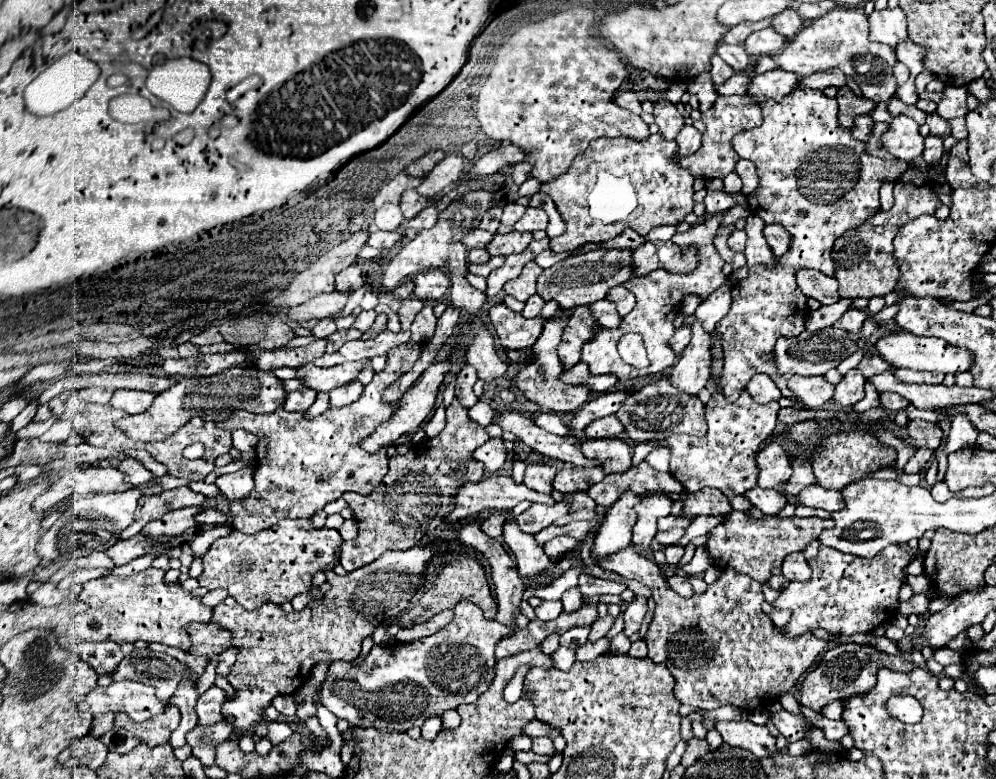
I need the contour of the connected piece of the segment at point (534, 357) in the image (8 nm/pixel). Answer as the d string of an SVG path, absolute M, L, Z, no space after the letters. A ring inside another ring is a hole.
M559 308L557 314L553 318L549 318L543 326L543 334L539 336L539 340L533 344L533 354L531 354L531 360L527 364L523 364L523 368L519 370L519 376L513 378L513 382L517 384L517 388L535 404L539 404L543 410L551 410L551 412L575 412L579 410L587 398L589 398L589 388L585 386L571 386L571 384L565 384L561 380L561 372L563 372L563 366L557 358L557 344L561 340L561 332L563 332L563 326L567 324L569 316L563 316L567 314L565 308Z

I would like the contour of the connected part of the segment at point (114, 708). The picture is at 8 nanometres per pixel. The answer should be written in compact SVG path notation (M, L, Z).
M121 680L109 686L95 686L83 698L83 708L87 708L91 714L125 712L131 716L131 720L143 722L155 714L161 714L165 704L157 700L153 686L135 680Z

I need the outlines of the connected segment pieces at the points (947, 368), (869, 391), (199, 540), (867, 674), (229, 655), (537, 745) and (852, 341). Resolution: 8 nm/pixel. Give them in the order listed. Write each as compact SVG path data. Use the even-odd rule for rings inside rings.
M891 332L875 342L875 350L883 360L887 360L893 368L911 368L911 370L931 370L931 372L943 372L943 374L955 374L965 372L971 366L973 354L947 344L941 338L921 338L911 332Z
M865 384L865 396L863 396L863 400L859 400L857 404L853 404L853 410L863 412L863 410L869 410L869 408L873 408L873 406L877 406L877 404L879 404L879 394L877 394L875 386Z
M221 524L221 526L213 526L213 528L207 528L207 530L201 530L195 540L191 542L191 550L195 556L203 556L205 550L211 546L213 540L217 540L219 536L223 534L231 534L235 528L231 524Z
M839 644L831 650L827 650L817 664L815 670L805 674L803 688L801 688L801 704L821 714L821 710L833 702L833 700L847 700L847 696L863 696L863 692L871 692L877 680L877 670L893 664L901 664L903 658L887 656L881 650L875 650L873 646L859 646L859 644Z
M231 646L229 650L225 650L225 652L221 652L219 654L219 666L217 666L217 674L227 674L229 672L229 668L231 668L231 664L235 662L235 658L237 658L237 650Z
M533 738L531 750L537 754L553 754L553 740L551 738Z
M823 328L817 332L801 332L795 338L779 338L773 350L773 362L781 374L801 374L801 376L815 376L825 374L831 368L837 368L839 362L847 356L851 356L857 350L857 340L861 338L861 332L851 334L839 328ZM793 362L793 364L789 364Z

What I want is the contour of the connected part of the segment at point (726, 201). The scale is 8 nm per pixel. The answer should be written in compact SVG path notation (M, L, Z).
M709 190L703 202L705 202L705 206L707 206L707 214L711 214L711 216L723 214L723 212L727 212L731 206L735 206L733 196L729 196L727 192L715 192L715 190Z

